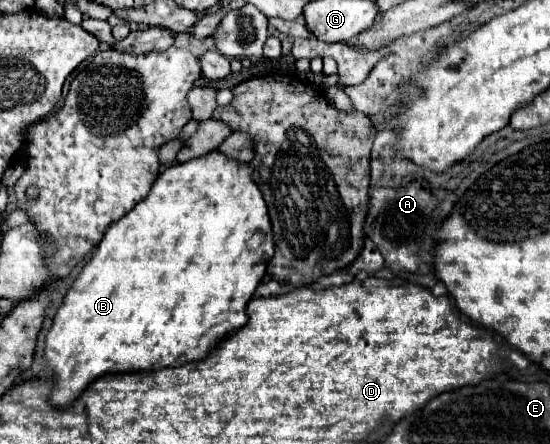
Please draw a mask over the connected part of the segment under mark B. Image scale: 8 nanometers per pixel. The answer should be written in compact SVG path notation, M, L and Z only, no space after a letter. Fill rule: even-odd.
M213 150L205 156L187 160L185 164L173 164L173 166L165 168L153 182L147 198L143 198L129 214L125 214L123 218L119 218L107 226L103 240L99 242L99 246L93 252L93 256L89 258L89 262L83 266L73 288L67 292L63 306L57 310L53 326L45 338L45 360L47 360L49 368L53 370L53 382L55 382L53 394L51 394L51 404L69 406L77 398L77 394L81 390L85 390L85 386L89 386L89 382L93 382L95 378L99 378L107 372L143 372L143 370L161 370L167 366L177 368L177 366L195 362L197 358L203 358L205 354L209 354L221 342L221 338L225 338L225 334L247 324L245 306L253 298L253 294L267 270L267 262L271 260L271 256L273 256L273 236L271 236L271 220L267 214L267 204L263 200L259 186L253 180L253 168L247 162L227 158L225 154L217 154L217 150ZM255 232L263 232L265 240L261 242L261 246L257 250L251 250L247 242Z

